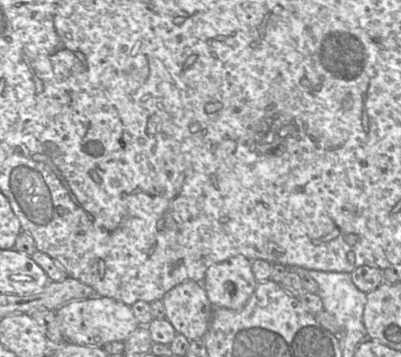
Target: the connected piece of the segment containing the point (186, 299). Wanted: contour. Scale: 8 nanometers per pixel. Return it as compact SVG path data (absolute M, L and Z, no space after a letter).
M184 281L161 299L167 319L189 341L201 339L208 329L214 306L201 283Z

